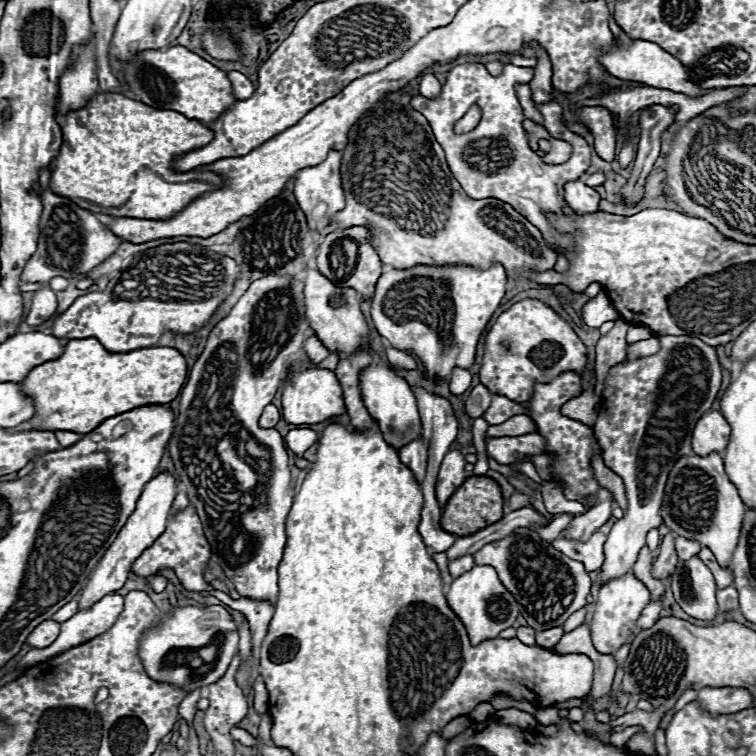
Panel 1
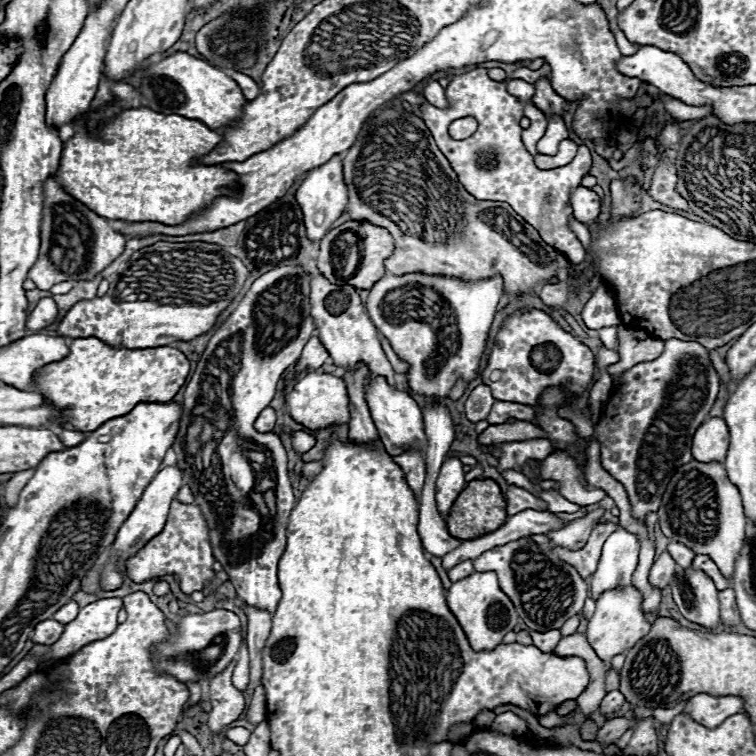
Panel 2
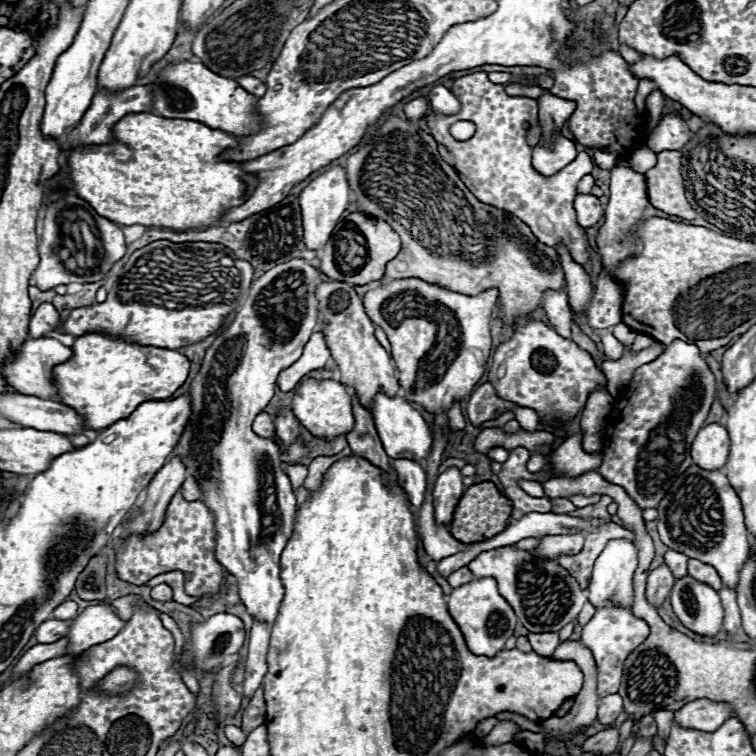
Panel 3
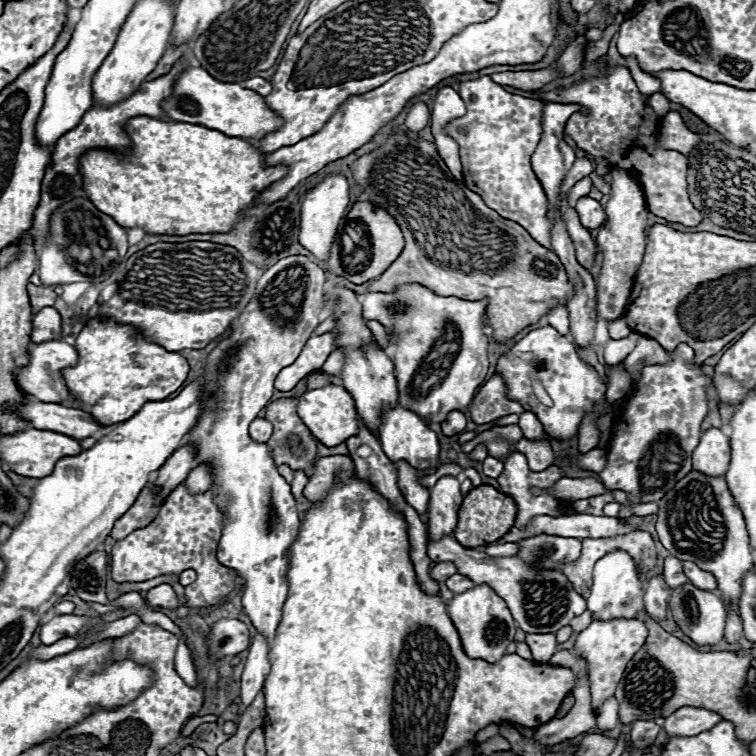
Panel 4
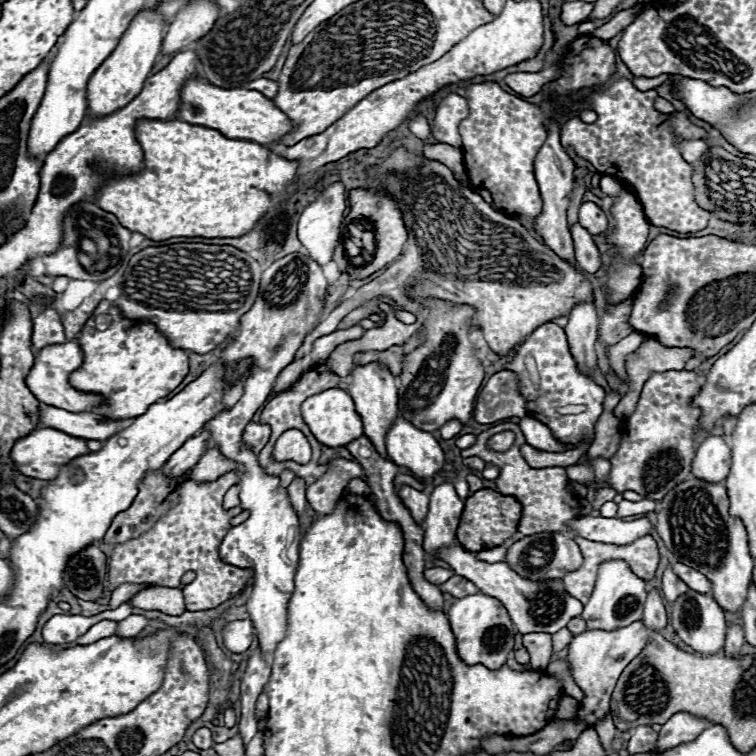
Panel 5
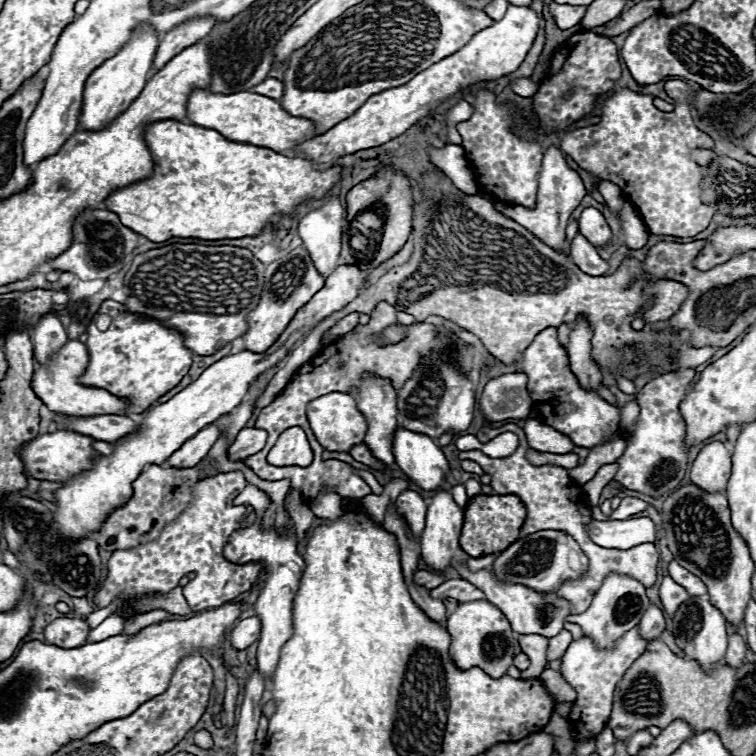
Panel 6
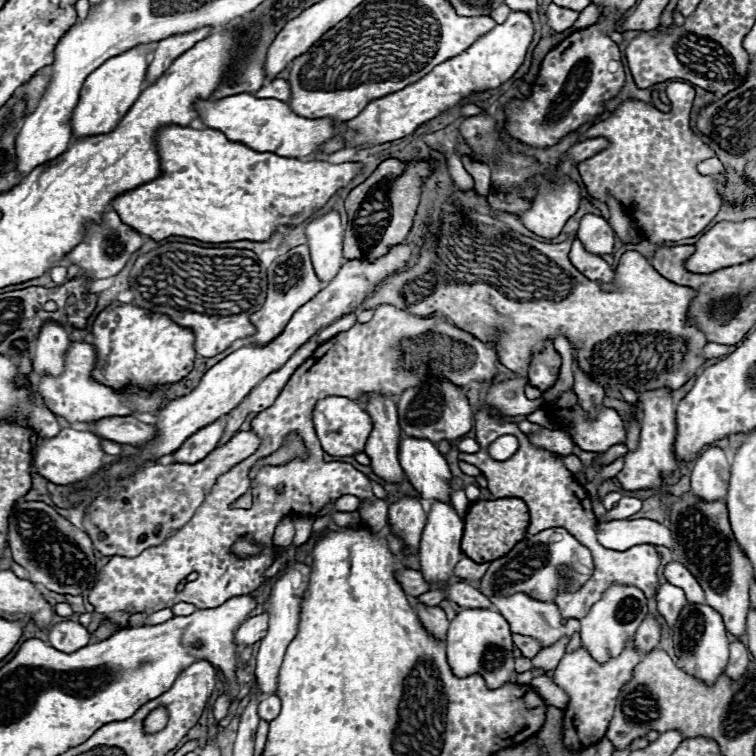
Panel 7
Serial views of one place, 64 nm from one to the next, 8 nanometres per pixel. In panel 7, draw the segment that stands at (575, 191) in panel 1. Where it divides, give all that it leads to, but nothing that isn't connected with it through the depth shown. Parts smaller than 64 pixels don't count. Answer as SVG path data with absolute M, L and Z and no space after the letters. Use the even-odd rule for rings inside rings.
M586 214L580 220L578 240L594 256L606 256L606 254L612 254L614 250L614 230L604 218L596 214Z

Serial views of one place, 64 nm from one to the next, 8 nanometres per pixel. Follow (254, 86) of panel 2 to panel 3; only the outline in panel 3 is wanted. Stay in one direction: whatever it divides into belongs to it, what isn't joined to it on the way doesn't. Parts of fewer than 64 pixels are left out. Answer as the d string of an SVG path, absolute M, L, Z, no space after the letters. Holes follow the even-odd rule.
M246 76L246 78L238 78L238 82L240 82L240 86L244 88L244 90L250 90L250 94L254 94L254 96L262 96L262 94L266 94L266 84L264 82L260 82L258 78L254 78L254 76Z

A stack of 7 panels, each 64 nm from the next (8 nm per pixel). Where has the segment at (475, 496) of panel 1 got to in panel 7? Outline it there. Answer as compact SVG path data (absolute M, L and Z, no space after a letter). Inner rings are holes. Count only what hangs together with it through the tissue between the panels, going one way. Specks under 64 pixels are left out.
M498 498L498 500L474 502L464 520L462 552L478 564L494 562L506 556L520 540L526 538L528 524L530 524L530 514L526 504L520 498Z

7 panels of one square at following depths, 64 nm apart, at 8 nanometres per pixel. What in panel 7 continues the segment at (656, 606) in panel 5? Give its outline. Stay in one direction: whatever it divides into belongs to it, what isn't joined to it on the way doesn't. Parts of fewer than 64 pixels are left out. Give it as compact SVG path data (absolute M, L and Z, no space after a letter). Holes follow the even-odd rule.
M648 616L648 618L640 624L640 628L638 628L638 632L636 632L634 646L636 646L636 650L638 650L640 654L648 654L648 652L652 652L652 650L658 646L658 642L660 642L660 624L658 624L656 618Z

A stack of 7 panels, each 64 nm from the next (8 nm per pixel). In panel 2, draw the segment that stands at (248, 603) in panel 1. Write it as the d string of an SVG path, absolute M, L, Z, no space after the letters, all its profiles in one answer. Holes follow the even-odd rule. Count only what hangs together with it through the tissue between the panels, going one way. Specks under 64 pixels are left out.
M244 604L244 610L248 614L246 644L248 644L248 654L250 654L250 682L248 682L248 690L250 690L262 678L262 650L270 636L272 616L266 614L264 610L254 610L252 606L246 606L246 604Z

